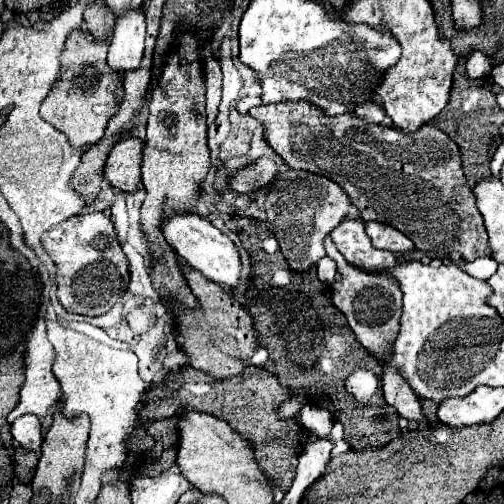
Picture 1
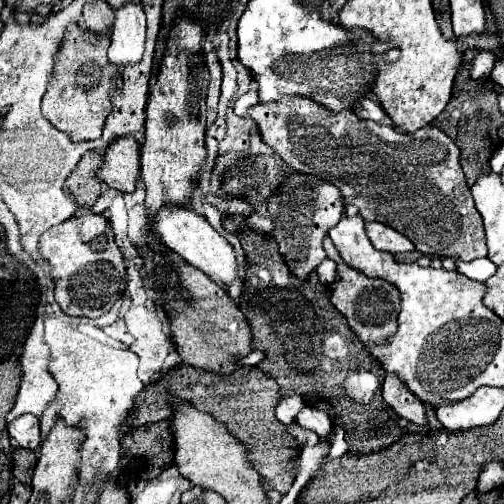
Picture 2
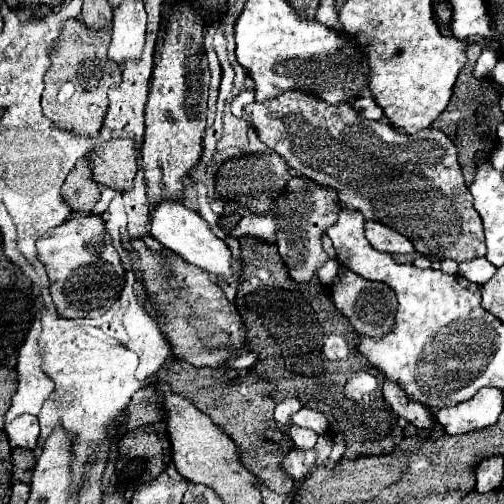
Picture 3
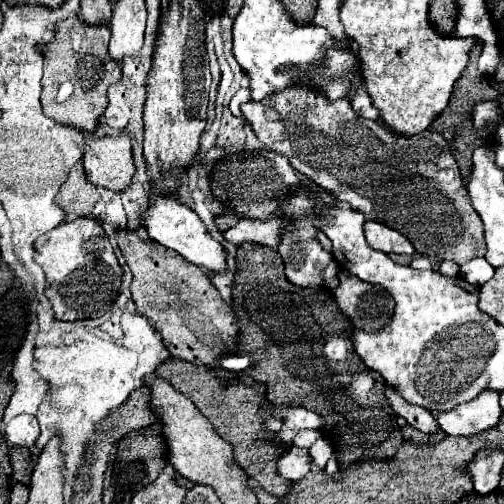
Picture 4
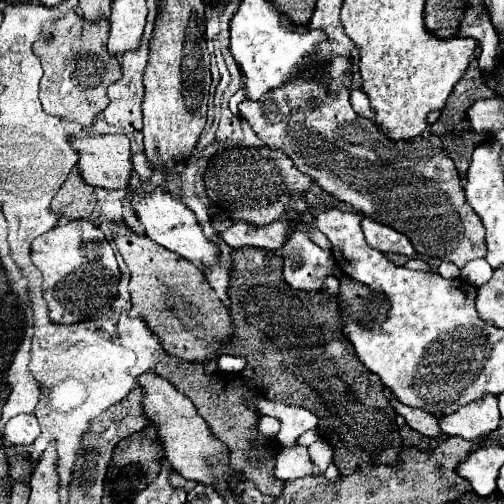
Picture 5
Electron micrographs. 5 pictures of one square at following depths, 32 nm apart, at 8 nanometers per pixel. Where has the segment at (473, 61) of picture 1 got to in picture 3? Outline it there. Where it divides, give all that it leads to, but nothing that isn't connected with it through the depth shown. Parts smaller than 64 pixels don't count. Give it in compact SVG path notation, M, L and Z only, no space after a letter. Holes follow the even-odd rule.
M486 46L486 48L484 48L484 52L480 54L478 62L476 62L474 74L476 74L478 78L490 76L490 72L492 72L492 70L494 70L494 66L496 66L496 62L498 62L498 54L496 54L496 50L494 50L492 46Z

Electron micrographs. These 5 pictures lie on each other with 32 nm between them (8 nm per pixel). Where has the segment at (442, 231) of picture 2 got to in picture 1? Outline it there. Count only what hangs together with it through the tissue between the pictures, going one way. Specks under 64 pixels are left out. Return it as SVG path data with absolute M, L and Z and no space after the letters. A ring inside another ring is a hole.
M306 100L264 104L258 108L250 108L248 114L264 126L266 142L278 156L282 156L282 160L290 168L328 176L332 182L340 184L340 188L348 194L366 222L376 220L398 228L422 252L438 252L444 256L448 256L450 252L458 252L466 262L472 262L480 256L490 256L484 220L482 216L478 216L474 194L466 184L458 146L440 128L426 124L414 134L406 134L392 126L364 122L354 114L324 116L320 108L312 108L312 104L308 104Z

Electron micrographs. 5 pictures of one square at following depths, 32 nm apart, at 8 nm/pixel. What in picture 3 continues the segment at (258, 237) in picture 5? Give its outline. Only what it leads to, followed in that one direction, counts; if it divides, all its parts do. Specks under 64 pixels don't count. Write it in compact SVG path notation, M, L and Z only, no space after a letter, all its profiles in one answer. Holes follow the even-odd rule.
M248 214L236 224L236 228L232 228L228 232L228 236L236 238L236 240L240 240L240 238L256 238L260 242L276 244L276 220L270 214L266 214L266 216Z

